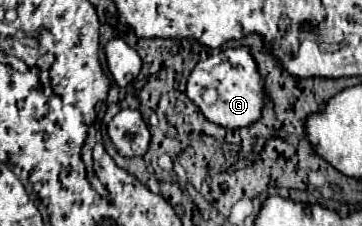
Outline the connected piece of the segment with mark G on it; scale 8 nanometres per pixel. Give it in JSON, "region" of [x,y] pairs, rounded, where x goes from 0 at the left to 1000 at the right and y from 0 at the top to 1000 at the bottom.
{"region":[[[682,204],[627,212],[605,239],[583,239],[572,265],[555,265],[517,354],[517,425],[555,478],[572,531],[622,566],[693,558],[704,531],[715,531],[738,442],[727,336],[715,327],[710,274]]]}

